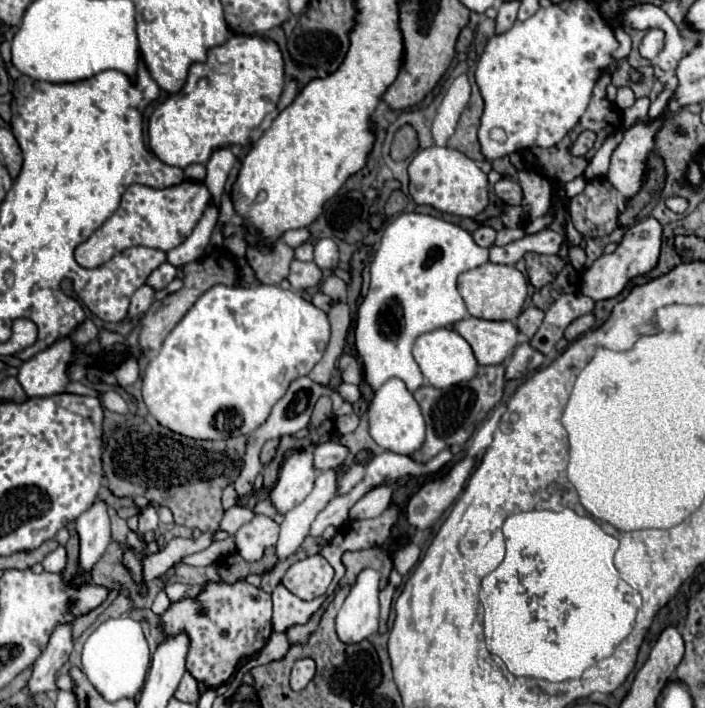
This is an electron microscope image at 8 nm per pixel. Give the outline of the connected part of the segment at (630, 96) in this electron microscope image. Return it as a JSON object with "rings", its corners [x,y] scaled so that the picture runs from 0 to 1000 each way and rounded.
{"rings":[[[884,121],[884,124],[875,127],[875,144],[872,144],[872,147],[875,147],[881,155],[898,150],[898,144],[901,144],[901,133],[898,133],[898,127],[895,127],[892,121]]]}

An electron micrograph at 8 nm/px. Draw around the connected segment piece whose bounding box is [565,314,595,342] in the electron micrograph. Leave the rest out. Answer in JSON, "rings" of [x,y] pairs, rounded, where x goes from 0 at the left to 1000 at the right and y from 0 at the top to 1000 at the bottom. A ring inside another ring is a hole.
{"rings":[[[830,444],[830,446],[818,449],[818,452],[801,466],[801,477],[804,477],[807,483],[813,483],[813,480],[818,480],[824,472],[830,472],[841,458],[844,458],[844,446],[841,446],[841,444]]]}

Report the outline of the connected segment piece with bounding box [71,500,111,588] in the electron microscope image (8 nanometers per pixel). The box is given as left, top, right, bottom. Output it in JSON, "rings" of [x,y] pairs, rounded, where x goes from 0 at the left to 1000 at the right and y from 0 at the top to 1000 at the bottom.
{"rings":[[[138,706],[126,720],[121,720],[106,734],[106,746],[112,754],[115,774],[112,774],[112,802],[109,802],[101,825],[109,831],[112,825],[126,822],[132,799],[138,797],[138,791],[146,785],[149,774],[157,766],[152,715]]]}

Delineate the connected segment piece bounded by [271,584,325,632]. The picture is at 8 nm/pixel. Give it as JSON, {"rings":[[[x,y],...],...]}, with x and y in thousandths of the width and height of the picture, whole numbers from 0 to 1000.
{"rings":[[[396,825],[387,839],[387,890],[407,893],[416,881],[433,881],[441,867],[458,853],[461,842],[447,847],[424,847],[416,836],[410,836],[401,825]]]}

